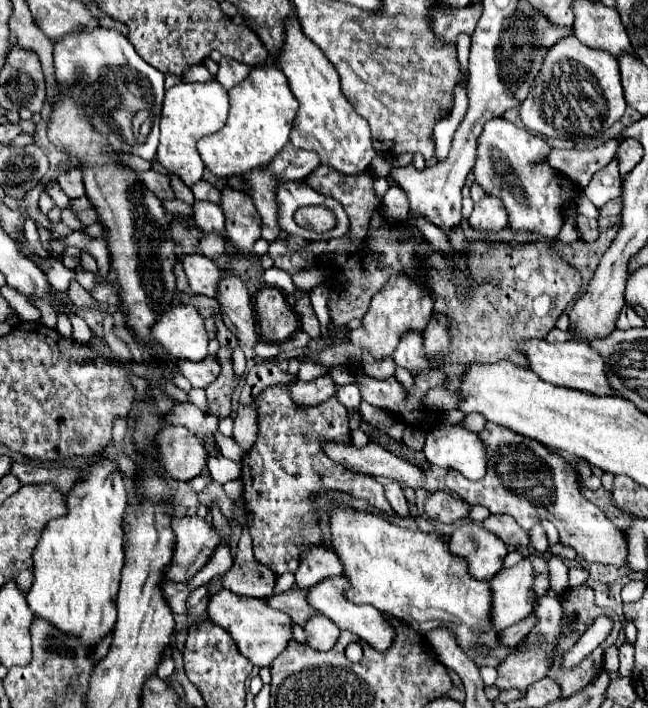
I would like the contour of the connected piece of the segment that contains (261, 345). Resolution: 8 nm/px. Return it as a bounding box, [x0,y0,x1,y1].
[252,341,280,358]

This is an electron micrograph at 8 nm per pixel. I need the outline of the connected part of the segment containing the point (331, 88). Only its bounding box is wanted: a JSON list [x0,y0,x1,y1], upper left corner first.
[273,11,375,175]

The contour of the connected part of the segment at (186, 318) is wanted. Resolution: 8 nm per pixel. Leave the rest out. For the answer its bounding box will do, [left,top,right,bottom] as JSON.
[153,305,207,361]

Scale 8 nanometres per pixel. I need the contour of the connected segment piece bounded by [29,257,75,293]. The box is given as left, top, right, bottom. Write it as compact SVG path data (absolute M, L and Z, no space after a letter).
M29 257L29 259L31 259L33 263L37 263L37 265L45 271L49 283L51 283L57 291L67 293L67 289L69 289L69 281L75 279L75 273L73 273L71 269L67 269L59 259L53 259L53 257L49 257L49 259Z

